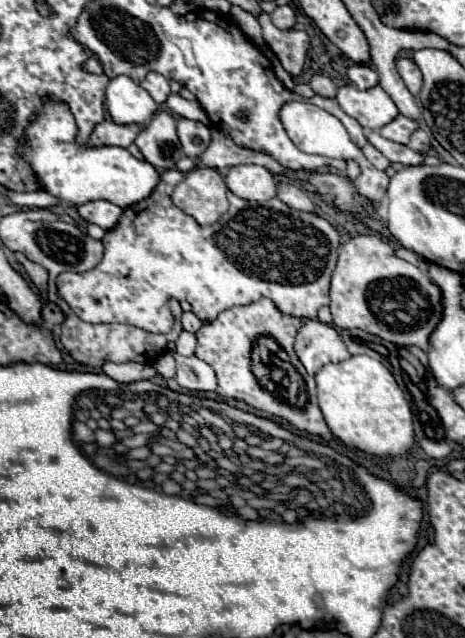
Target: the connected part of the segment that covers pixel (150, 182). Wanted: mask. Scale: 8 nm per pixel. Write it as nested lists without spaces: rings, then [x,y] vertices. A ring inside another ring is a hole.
[[[45,102],[45,108],[31,120],[27,130],[27,142],[21,152],[31,162],[43,188],[73,204],[85,204],[91,200],[107,200],[119,208],[127,208],[139,200],[151,196],[159,184],[159,172],[147,160],[135,158],[129,150],[119,146],[77,146],[75,120],[67,104]]]

